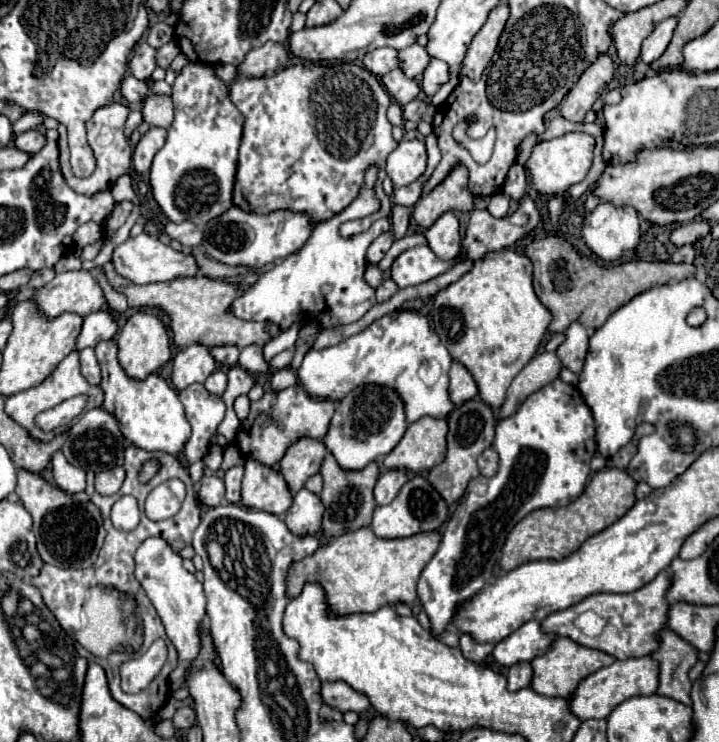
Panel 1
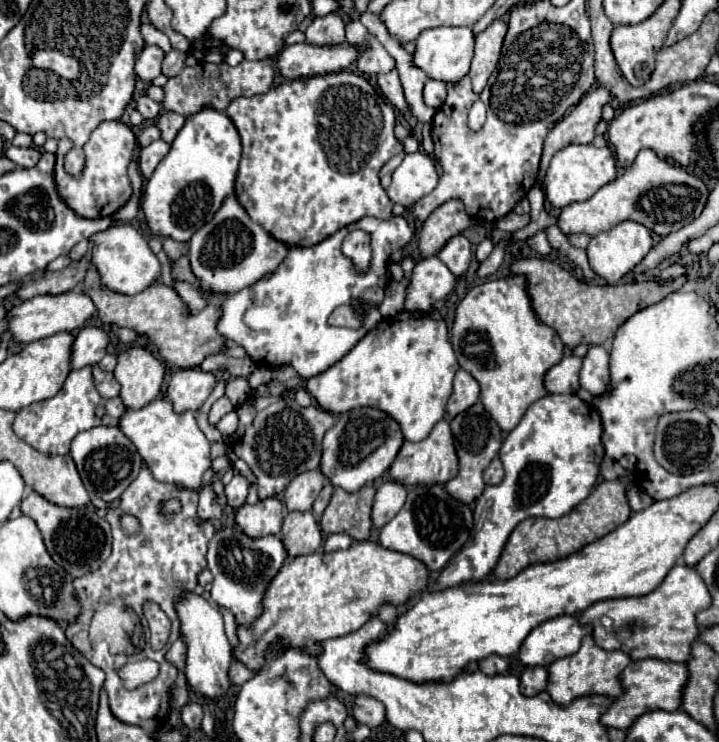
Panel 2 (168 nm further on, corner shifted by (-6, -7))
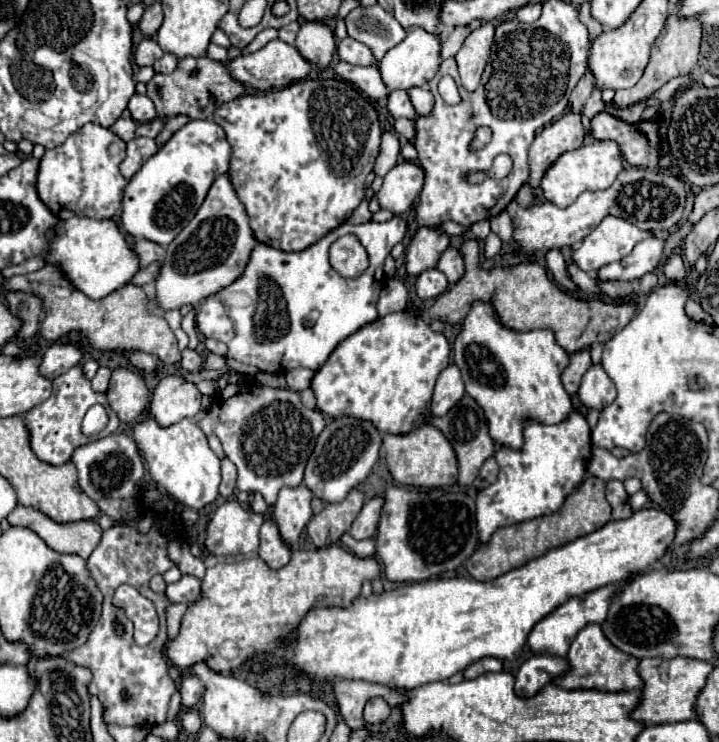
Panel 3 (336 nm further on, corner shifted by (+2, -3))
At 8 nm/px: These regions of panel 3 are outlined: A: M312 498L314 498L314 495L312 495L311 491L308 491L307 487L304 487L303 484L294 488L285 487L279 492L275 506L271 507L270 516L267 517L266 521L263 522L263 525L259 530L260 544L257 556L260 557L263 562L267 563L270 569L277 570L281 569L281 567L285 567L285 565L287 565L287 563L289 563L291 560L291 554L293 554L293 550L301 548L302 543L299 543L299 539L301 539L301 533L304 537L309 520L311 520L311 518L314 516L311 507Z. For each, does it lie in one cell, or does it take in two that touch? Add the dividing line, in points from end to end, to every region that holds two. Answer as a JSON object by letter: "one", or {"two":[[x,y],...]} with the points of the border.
{"A":{"two":[[270,515],[271,520],[278,529],[280,538],[293,549]]}}

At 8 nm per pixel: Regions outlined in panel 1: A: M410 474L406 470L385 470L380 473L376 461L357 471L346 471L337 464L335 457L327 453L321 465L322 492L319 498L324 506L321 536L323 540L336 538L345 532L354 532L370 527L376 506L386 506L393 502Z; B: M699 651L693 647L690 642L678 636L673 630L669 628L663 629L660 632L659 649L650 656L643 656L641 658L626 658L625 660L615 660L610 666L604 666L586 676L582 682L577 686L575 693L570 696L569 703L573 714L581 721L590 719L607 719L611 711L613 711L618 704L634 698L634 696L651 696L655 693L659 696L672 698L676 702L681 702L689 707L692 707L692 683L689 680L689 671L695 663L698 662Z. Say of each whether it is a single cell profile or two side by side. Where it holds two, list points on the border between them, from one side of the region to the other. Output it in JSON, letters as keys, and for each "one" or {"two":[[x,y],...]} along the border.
{"A":{"two":[[380,473],[372,490],[376,505]]},"B":{"two":[[650,656],[659,665],[657,692]]}}

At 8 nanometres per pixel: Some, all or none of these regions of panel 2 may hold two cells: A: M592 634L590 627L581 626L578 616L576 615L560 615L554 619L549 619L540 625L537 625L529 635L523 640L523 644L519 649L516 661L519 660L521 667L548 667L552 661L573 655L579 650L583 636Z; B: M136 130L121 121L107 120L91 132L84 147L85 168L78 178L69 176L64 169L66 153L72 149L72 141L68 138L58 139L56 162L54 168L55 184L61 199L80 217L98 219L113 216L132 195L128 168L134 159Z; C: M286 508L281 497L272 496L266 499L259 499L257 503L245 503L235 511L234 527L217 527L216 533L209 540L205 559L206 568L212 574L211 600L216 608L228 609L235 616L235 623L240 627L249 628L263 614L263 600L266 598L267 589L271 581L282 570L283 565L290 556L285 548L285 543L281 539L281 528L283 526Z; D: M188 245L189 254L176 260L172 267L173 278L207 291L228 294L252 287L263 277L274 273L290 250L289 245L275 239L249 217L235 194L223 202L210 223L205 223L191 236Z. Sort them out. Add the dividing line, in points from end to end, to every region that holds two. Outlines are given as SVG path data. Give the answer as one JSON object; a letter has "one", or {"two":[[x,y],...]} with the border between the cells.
{"A":"one","B":"one","C":{"two":[[236,526],[253,537],[269,533],[279,536]]},"D":{"two":[[188,255],[190,269],[198,278],[199,286]]}}

